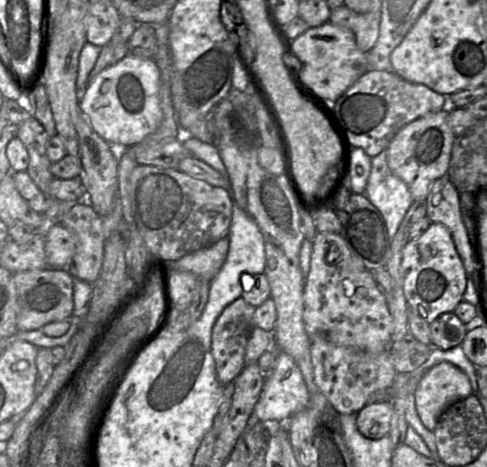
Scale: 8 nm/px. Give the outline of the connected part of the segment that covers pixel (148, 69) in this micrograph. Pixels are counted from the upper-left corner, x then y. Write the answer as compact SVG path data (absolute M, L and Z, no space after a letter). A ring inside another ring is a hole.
M127 55L91 79L79 102L80 109L107 143L131 147L141 143L161 124L160 85L161 72L154 59Z

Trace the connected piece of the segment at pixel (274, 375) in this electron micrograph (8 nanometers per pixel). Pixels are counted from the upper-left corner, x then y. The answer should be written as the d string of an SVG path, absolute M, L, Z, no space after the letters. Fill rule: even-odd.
M278 349L275 367L266 378L252 416L264 421L286 424L309 402L309 393L301 371L293 358Z

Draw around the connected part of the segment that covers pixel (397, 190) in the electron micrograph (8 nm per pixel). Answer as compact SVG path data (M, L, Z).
M387 149L371 159L371 172L364 195L382 215L392 242L413 199L405 182L389 169Z

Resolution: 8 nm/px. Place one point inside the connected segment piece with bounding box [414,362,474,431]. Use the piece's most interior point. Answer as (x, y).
(443, 384)

